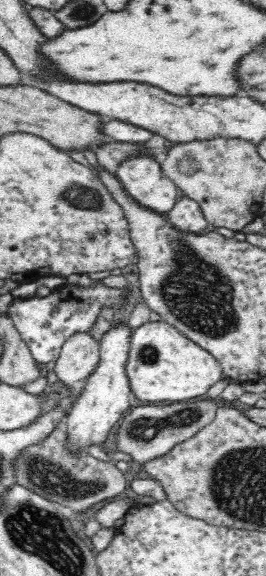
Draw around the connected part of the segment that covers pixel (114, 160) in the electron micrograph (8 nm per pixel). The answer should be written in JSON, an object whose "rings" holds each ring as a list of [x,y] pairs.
{"rings":[[[108,141],[95,150],[99,167],[110,175],[116,175],[118,167],[138,155],[147,155],[159,163],[168,155],[166,147],[148,147],[139,143],[120,143]]]}

